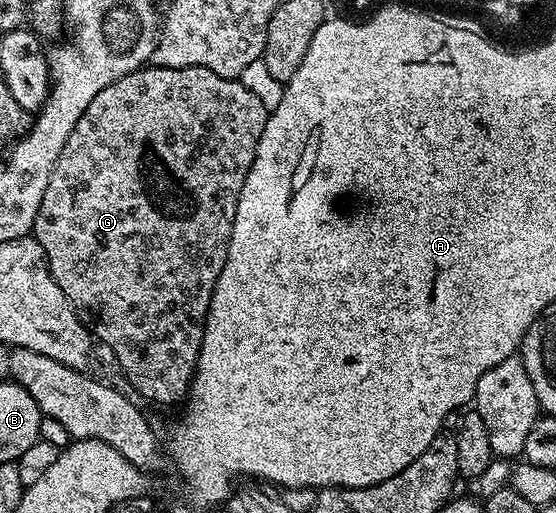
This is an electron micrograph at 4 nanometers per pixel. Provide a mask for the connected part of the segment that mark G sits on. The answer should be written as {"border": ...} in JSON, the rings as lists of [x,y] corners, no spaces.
{"border":[[[148,64],[141,70],[129,72],[129,76],[121,76],[121,80],[109,84],[109,88],[101,88],[101,92],[97,92],[93,100],[89,100],[89,108],[81,112],[77,128],[73,128],[69,140],[65,140],[61,156],[57,156],[53,176],[49,176],[49,185],[46,186],[45,196],[41,200],[41,208],[37,208],[33,237],[45,252],[47,267],[53,280],[57,280],[57,288],[65,292],[71,307],[85,320],[92,335],[98,341],[100,338],[111,349],[111,354],[119,361],[128,384],[141,397],[148,398],[151,402],[182,403],[188,397],[195,375],[195,362],[201,352],[203,327],[207,325],[213,288],[221,276],[221,268],[225,264],[229,248],[237,200],[241,196],[245,176],[249,176],[249,168],[257,152],[257,140],[261,140],[268,113],[265,104],[261,104],[261,100],[254,92],[249,92],[249,88],[245,88],[242,81],[217,76],[217,72],[209,72],[209,68],[165,68]]]}

